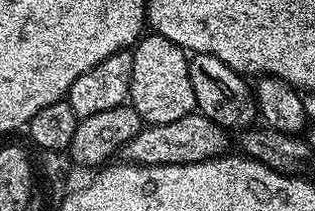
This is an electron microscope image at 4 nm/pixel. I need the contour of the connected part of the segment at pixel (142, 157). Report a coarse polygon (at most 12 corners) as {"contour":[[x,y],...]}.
{"contour":[[194,112],[142,125],[123,151],[135,166],[230,153],[230,131]]}

